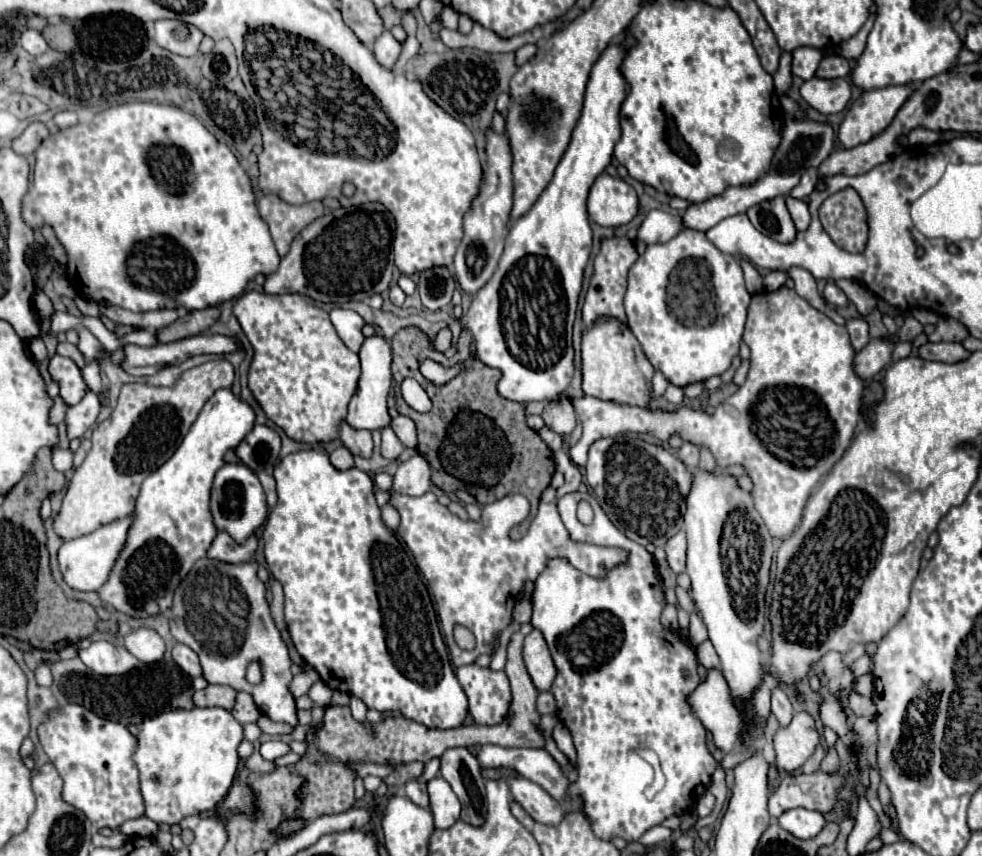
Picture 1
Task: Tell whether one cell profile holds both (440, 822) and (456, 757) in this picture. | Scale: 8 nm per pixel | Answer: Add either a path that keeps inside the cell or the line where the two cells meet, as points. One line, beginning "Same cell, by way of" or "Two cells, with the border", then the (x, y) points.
Two cells, with the border (439, 775), (449, 782), (453, 792), (455, 792), (455, 796), (461, 802), (460, 819)

